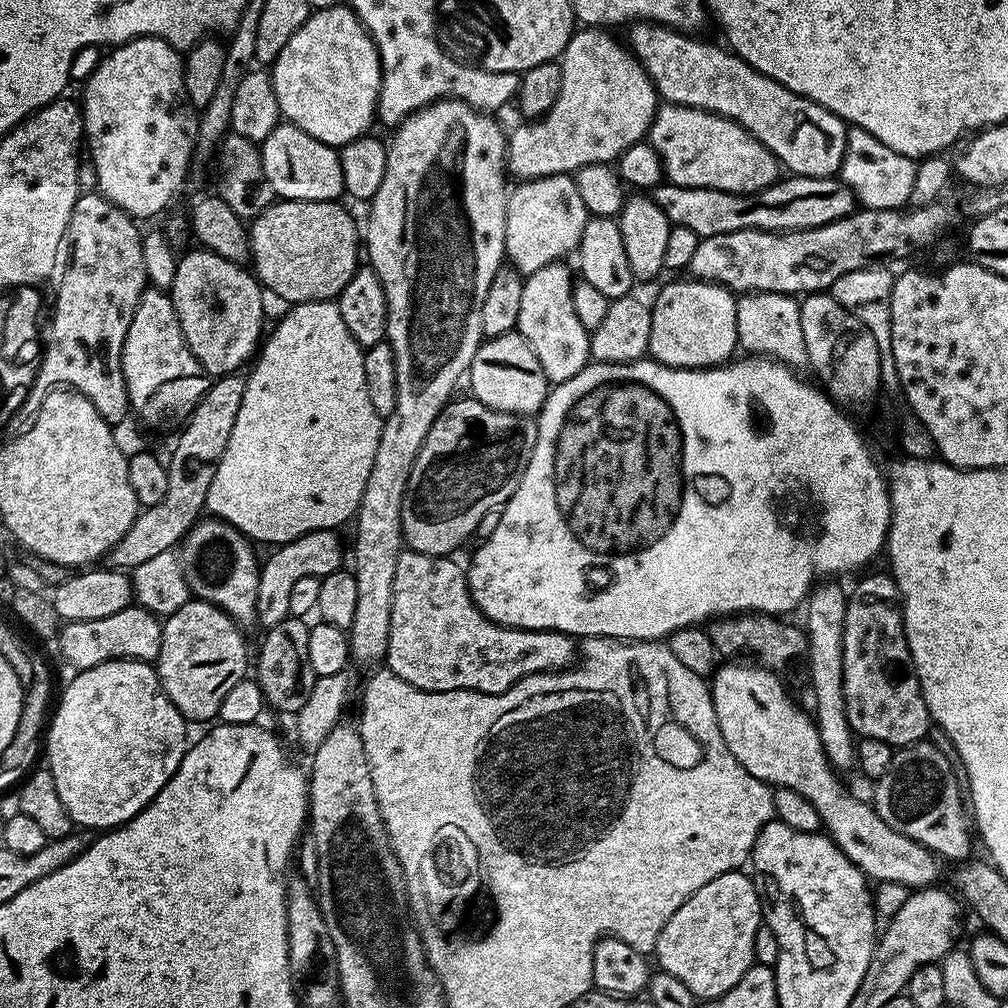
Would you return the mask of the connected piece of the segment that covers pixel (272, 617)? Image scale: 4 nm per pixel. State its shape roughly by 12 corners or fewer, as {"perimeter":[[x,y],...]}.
{"perimeter":[[327,528],[279,545],[259,565],[256,620],[286,619],[301,578],[341,571],[346,544]]}

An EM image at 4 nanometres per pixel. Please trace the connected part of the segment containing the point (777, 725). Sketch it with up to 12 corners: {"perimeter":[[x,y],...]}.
{"perimeter":[[712,673],[730,754],[810,798],[869,881],[933,887],[936,853],[844,789],[777,673]]}

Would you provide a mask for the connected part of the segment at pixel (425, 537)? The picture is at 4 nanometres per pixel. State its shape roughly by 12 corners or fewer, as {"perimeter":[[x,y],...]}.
{"perimeter":[[442,409],[402,506],[405,545],[452,556],[508,503],[536,420]]}

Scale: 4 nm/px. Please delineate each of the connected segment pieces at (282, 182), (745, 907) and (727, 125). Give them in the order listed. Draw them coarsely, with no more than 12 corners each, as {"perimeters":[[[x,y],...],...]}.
{"perimeters":[[[281,122],[259,150],[279,199],[339,201],[339,151]],[[727,872],[694,890],[656,939],[659,971],[697,1001],[756,959],[760,896]],[[661,103],[667,183],[751,194],[780,161],[741,124]]]}

